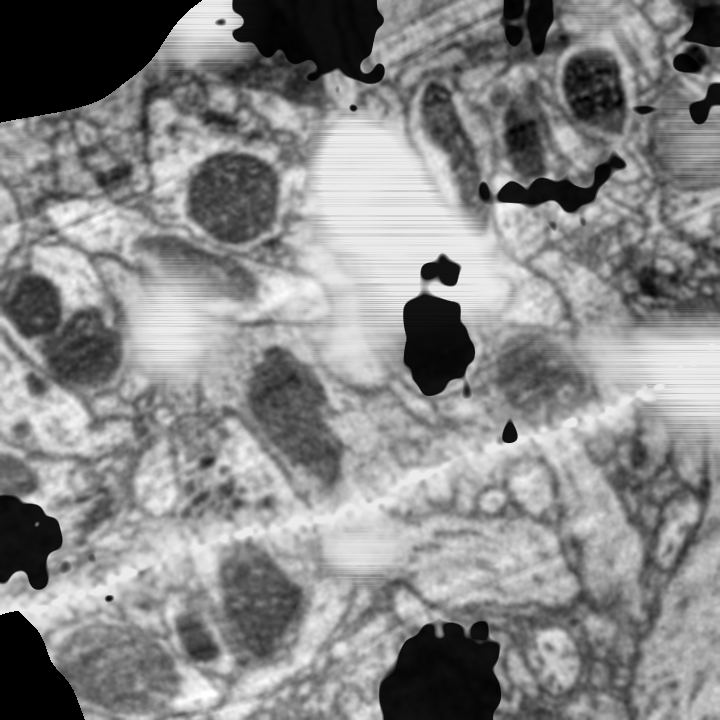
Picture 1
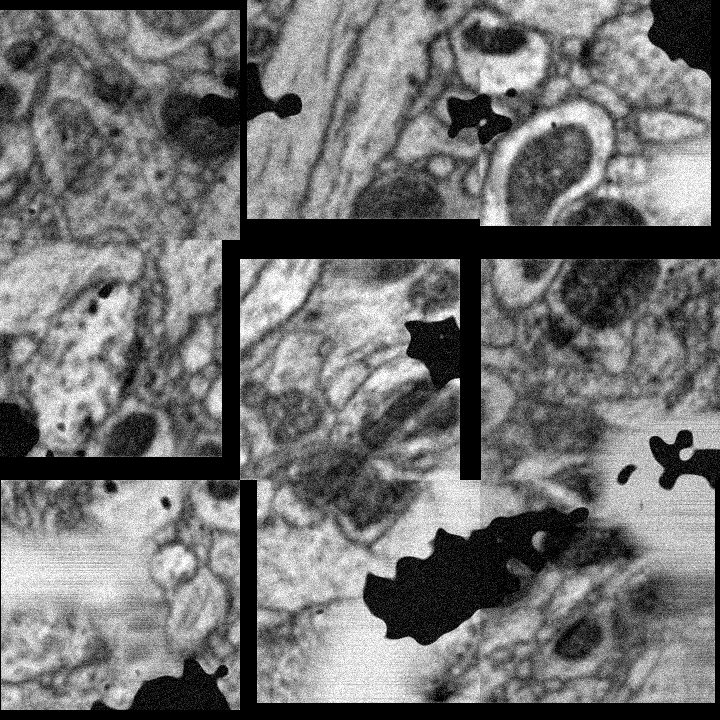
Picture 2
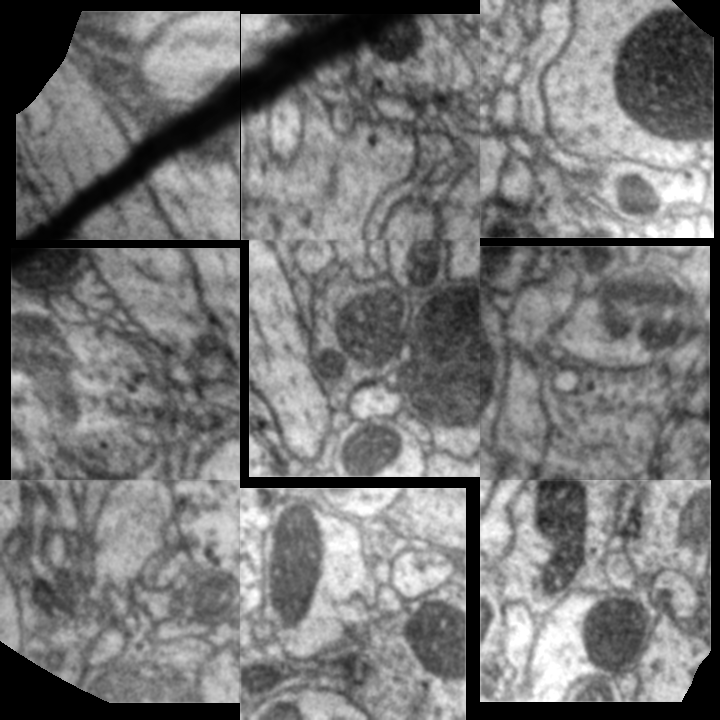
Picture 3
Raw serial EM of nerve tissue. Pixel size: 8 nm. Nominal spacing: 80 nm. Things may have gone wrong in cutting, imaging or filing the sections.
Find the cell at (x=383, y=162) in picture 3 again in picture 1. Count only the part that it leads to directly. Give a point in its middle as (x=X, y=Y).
(x=335, y=441)

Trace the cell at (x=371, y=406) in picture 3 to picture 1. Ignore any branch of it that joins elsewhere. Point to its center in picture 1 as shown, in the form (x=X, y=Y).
(x=530, y=487)

